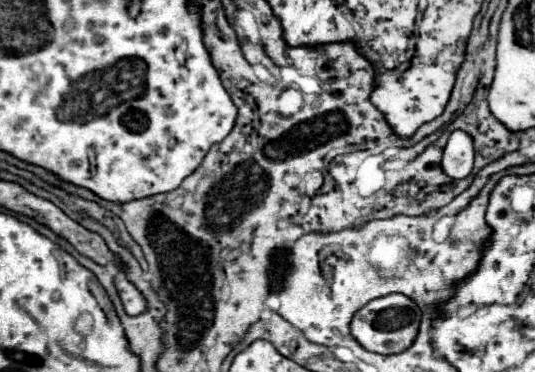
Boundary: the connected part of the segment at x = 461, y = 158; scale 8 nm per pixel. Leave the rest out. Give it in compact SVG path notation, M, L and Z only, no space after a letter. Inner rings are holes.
M455 130L443 152L443 170L451 178L467 178L473 170L473 142L467 132Z

